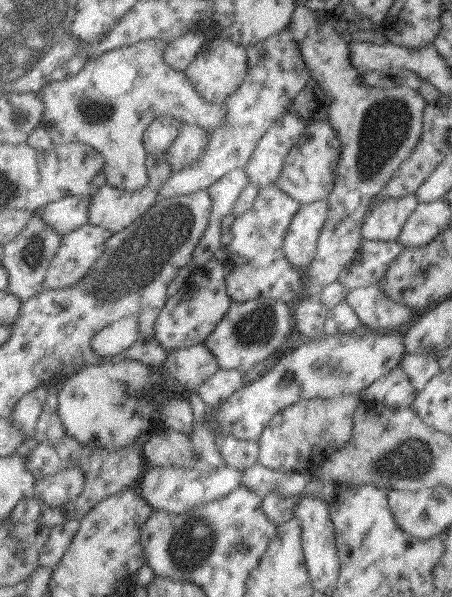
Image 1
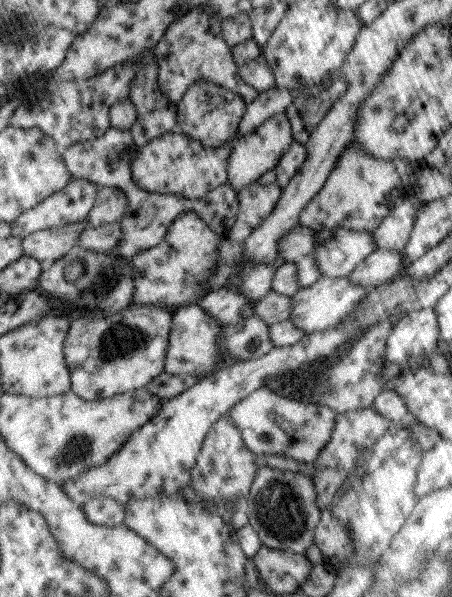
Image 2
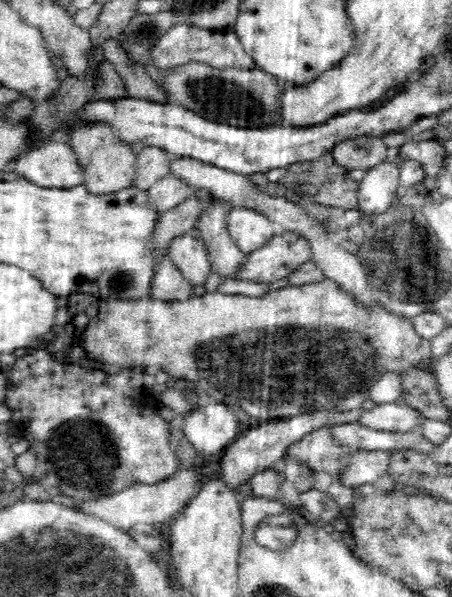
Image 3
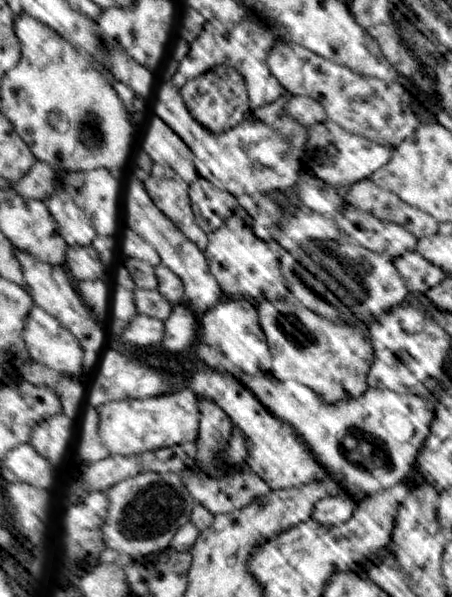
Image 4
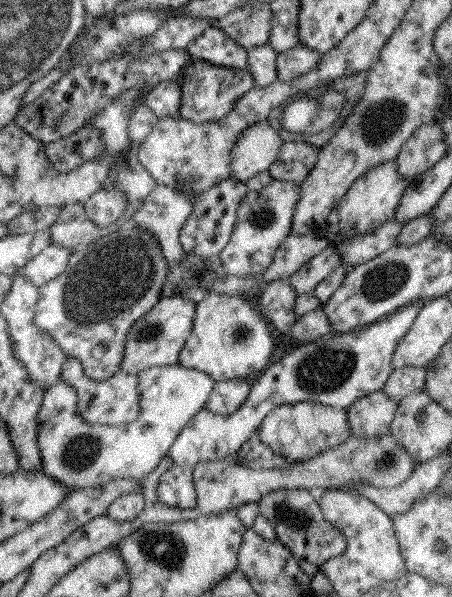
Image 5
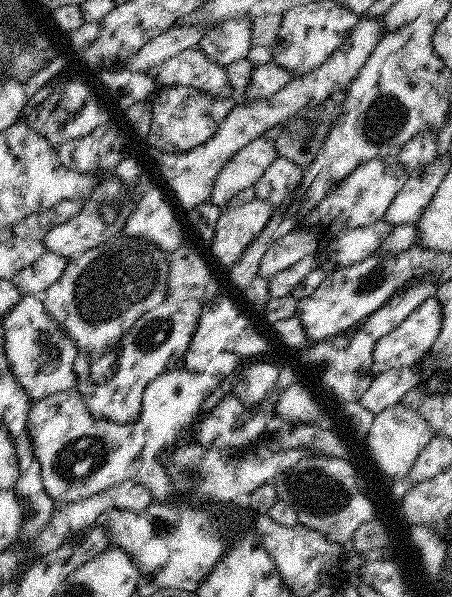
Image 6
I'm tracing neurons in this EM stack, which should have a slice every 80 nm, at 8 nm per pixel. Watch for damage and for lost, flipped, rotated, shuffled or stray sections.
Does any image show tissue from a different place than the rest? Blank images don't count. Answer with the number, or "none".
3

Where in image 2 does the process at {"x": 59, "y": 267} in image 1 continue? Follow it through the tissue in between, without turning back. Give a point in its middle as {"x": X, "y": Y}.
{"x": 25, "y": 274}

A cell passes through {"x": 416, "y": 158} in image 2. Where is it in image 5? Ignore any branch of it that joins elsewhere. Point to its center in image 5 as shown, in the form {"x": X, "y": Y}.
{"x": 409, "y": 87}

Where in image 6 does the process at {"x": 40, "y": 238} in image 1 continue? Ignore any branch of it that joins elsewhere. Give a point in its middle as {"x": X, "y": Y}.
{"x": 42, "y": 355}

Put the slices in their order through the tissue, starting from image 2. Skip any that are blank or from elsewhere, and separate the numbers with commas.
2, 4, 6, 5, 1

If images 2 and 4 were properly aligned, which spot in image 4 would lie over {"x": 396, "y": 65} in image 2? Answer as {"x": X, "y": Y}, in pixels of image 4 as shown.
{"x": 68, "y": 68}

